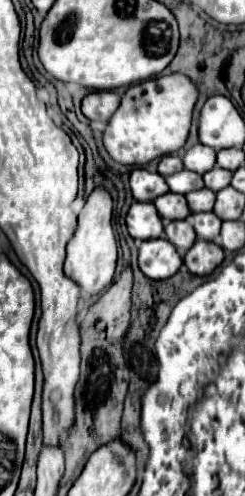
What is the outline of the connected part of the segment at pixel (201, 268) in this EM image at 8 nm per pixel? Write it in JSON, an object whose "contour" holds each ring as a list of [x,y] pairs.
{"contour":[[[199,239],[183,257],[183,263],[193,275],[209,275],[221,261],[223,261],[221,245],[199,241]]]}

